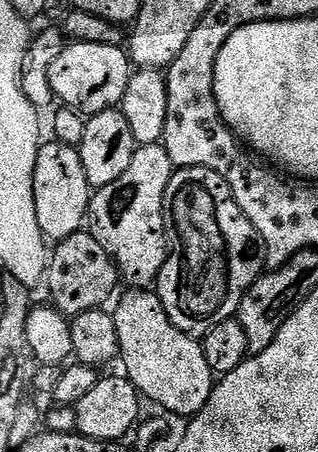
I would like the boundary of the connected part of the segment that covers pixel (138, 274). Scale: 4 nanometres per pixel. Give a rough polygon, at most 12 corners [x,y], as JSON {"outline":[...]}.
{"outline":[[142,145],[87,218],[130,290],[169,257],[165,146]]}

